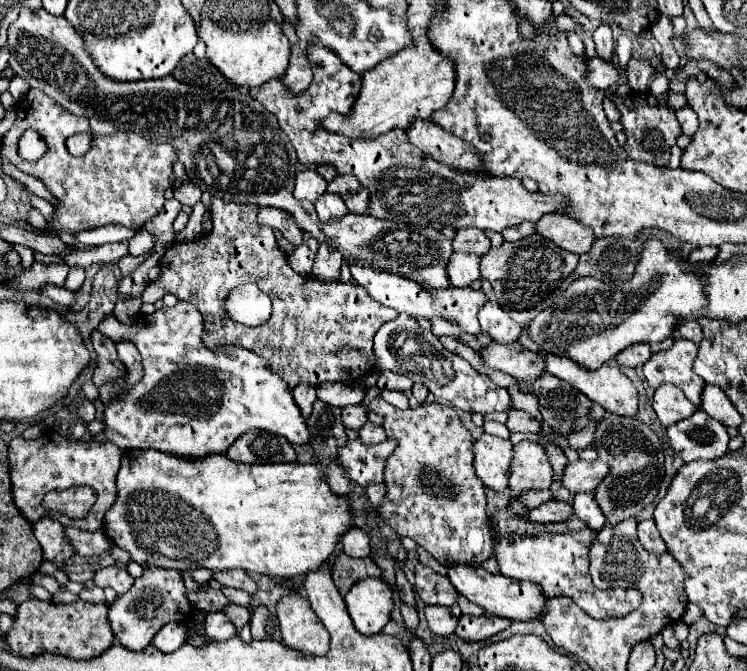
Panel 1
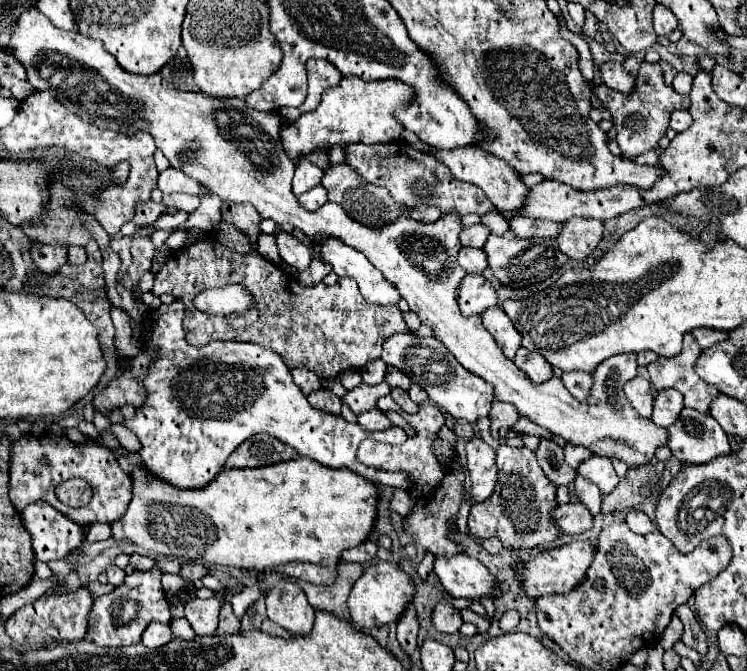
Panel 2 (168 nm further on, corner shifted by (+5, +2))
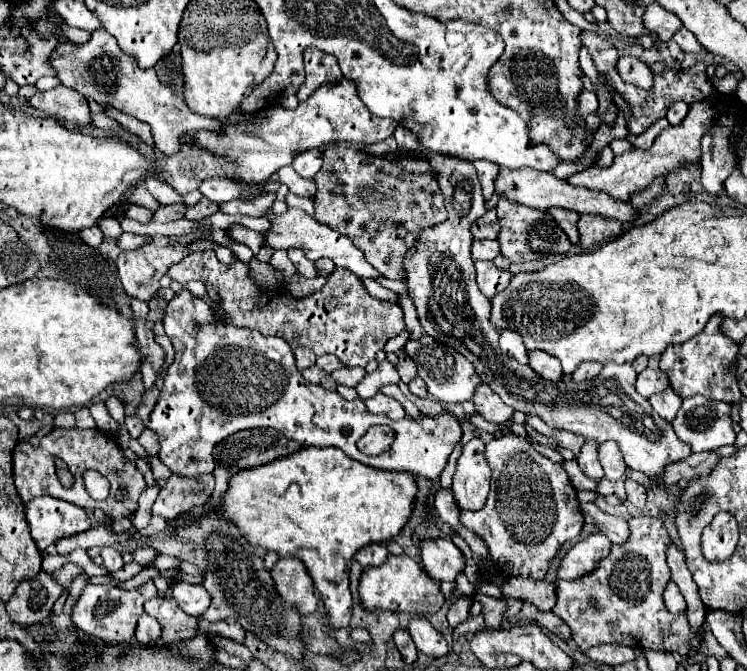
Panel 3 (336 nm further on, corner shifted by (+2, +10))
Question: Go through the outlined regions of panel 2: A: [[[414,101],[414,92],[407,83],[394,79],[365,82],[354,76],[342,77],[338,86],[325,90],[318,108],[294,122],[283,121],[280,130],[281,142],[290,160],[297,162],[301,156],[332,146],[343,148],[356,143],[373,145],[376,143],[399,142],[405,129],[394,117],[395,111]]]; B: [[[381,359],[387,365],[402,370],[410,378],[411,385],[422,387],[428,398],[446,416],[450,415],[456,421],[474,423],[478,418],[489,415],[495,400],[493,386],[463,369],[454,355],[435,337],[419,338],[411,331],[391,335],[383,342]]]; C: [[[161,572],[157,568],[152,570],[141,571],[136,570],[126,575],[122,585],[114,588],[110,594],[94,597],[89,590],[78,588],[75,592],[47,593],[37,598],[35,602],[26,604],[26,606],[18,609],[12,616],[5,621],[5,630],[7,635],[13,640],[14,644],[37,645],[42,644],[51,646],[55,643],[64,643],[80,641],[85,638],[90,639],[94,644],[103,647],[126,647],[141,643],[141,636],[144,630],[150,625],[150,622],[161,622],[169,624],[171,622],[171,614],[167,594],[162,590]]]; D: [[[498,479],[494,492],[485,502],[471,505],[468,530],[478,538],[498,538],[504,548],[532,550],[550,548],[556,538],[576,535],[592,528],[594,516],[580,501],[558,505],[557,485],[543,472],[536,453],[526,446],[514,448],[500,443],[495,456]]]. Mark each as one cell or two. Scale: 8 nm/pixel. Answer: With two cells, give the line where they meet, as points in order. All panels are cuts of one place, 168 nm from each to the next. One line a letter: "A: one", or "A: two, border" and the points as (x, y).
A: one
B: one
C: two, border (93, 596), (92, 605), (87, 614), (88, 626), (86, 637)
D: two, border (558, 505), (550, 513), (550, 516), (553, 522), (565, 534)

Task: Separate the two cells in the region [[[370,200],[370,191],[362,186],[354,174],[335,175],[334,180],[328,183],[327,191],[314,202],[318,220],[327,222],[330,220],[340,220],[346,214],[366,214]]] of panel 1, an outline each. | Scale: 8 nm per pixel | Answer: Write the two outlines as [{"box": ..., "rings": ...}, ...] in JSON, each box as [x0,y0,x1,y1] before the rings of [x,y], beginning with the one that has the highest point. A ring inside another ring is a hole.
[{"box":[326,174,370,213],"rings":[[[354,174],[335,175],[334,180],[328,183],[326,192],[341,196],[349,213],[367,213],[370,191],[360,184]]]},{"box":[314,191,350,222],"rings":[[[326,191],[314,202],[314,206],[320,222],[340,220],[340,217],[350,214],[341,196]]]}]

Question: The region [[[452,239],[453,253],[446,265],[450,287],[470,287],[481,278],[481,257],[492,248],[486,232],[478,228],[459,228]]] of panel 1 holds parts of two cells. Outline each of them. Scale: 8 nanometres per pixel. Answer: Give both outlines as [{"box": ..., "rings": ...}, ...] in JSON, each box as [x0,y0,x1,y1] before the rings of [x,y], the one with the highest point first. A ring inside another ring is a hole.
[{"box":[452,228,492,257],"rings":[[[459,228],[452,239],[453,252],[476,254],[483,257],[492,248],[486,232],[478,228]]]},{"box":[446,252,481,287],"rings":[[[453,252],[446,265],[450,287],[470,287],[481,278],[481,257],[476,254]]]}]

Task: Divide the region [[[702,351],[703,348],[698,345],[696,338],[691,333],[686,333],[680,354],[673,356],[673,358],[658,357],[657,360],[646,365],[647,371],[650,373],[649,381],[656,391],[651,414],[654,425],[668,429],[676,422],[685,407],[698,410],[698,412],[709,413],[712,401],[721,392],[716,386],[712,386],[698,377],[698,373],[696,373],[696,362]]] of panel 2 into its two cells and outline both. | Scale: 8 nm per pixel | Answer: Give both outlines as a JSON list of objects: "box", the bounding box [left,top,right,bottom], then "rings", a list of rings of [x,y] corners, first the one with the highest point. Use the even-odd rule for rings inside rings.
[{"box":[646,333,721,413],"rings":[[[686,333],[680,354],[673,356],[673,358],[658,357],[657,360],[646,365],[646,368],[650,373],[649,381],[651,381],[651,385],[653,385],[656,392],[669,389],[678,390],[684,398],[684,407],[698,410],[698,412],[702,413],[709,413],[712,401],[721,392],[716,386],[712,386],[698,377],[698,373],[696,373],[696,362],[700,358],[702,351],[703,348],[698,345],[696,338],[691,333]]]},{"box":[651,390,684,429],"rings":[[[678,390],[657,391],[655,393],[651,420],[654,425],[668,429],[676,422],[684,408],[684,398]]]}]

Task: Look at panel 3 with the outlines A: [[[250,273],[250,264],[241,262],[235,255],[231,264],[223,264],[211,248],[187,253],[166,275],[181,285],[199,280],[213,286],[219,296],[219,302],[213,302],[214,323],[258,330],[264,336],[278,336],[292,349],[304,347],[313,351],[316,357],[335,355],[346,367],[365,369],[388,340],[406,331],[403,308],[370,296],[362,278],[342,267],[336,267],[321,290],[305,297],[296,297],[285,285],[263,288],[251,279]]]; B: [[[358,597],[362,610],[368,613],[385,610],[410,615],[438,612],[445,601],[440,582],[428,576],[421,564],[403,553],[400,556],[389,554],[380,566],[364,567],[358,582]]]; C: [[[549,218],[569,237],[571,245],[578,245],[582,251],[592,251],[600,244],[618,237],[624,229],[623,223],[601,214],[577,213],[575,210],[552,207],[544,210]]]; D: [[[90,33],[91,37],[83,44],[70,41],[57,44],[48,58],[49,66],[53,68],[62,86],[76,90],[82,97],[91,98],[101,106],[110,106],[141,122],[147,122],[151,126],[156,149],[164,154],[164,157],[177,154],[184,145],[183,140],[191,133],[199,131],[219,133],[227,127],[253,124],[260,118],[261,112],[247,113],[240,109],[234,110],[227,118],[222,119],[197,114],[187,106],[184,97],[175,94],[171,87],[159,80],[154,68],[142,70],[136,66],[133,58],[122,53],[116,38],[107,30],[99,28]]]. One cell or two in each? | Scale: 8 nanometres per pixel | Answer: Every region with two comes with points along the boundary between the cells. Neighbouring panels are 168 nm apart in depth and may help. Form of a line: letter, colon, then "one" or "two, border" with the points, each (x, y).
A: one
B: one
C: two, border (579, 215), (576, 224), (578, 244)
D: one

